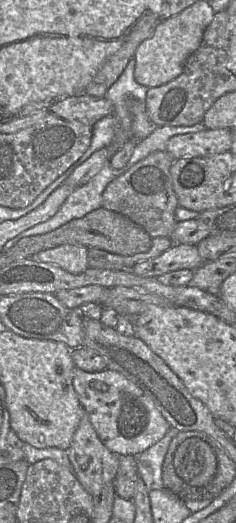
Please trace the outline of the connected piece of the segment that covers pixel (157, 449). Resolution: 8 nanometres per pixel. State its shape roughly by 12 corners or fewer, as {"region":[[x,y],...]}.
{"region":[[170,428],[136,455],[138,475],[148,491],[163,489],[162,464]]}

